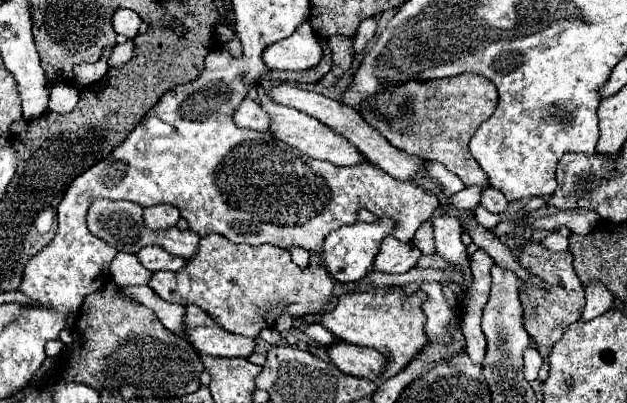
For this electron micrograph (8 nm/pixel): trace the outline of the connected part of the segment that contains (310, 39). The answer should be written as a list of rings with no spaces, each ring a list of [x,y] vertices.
[[[304,22],[290,38],[268,46],[262,54],[270,70],[308,70],[322,58],[318,38],[308,22]]]

